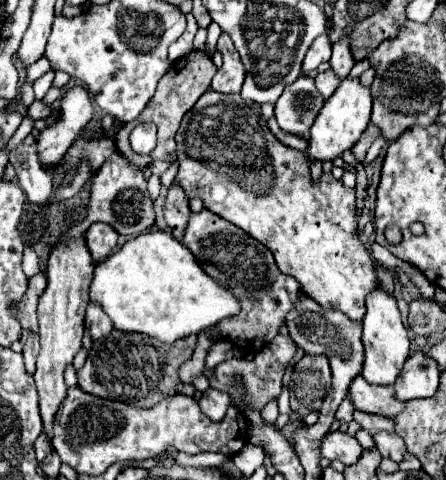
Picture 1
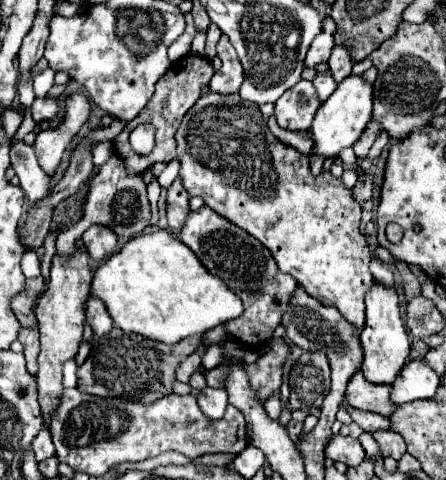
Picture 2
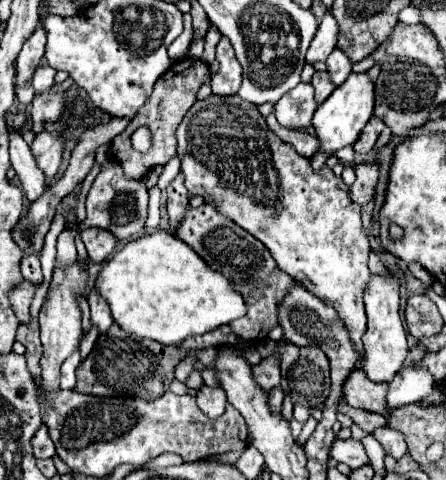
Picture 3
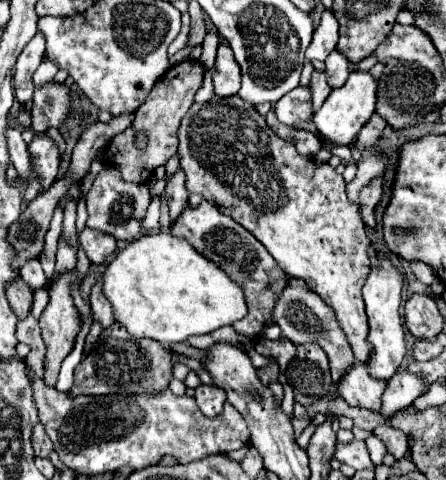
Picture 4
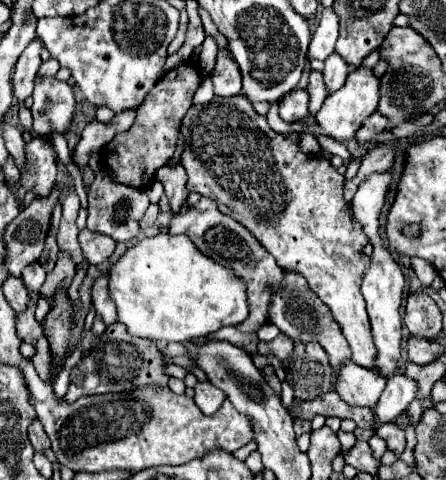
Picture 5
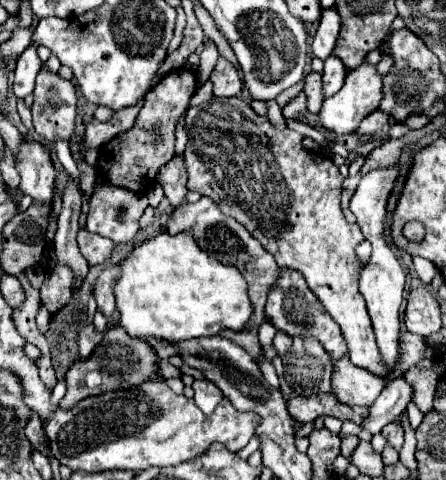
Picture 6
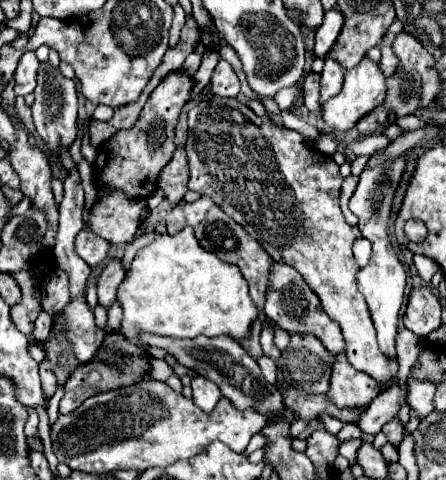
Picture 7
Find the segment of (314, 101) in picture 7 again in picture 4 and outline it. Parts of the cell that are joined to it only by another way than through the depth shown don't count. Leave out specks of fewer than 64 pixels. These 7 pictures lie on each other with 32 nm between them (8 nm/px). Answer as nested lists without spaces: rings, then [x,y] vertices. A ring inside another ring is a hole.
[[[312,72],[312,78],[310,78],[310,90],[312,90],[312,106],[314,106],[314,112],[322,106],[322,102],[328,98],[330,94],[330,88],[326,84],[326,76],[324,72]]]

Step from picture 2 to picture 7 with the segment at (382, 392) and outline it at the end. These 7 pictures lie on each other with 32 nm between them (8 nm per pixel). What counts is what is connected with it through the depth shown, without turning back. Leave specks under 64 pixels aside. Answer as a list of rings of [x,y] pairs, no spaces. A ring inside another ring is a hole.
[[[338,354],[332,362],[330,390],[326,398],[334,402],[338,408],[360,408],[370,404],[380,392],[378,382],[354,370],[344,354]]]

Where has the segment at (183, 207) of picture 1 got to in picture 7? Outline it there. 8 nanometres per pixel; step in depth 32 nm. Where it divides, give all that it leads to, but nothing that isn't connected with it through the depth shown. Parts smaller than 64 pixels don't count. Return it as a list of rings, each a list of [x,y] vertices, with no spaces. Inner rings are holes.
[[[176,148],[174,158],[168,162],[168,166],[162,170],[158,186],[162,188],[164,196],[170,200],[170,204],[182,202],[186,194],[188,184],[188,158],[184,148]]]

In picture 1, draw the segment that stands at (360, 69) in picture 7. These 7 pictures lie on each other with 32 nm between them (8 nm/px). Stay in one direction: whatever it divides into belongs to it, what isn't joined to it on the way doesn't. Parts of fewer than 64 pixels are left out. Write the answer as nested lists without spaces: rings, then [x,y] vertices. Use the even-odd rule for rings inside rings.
[[[344,78],[344,82],[336,88],[336,92],[324,102],[324,108],[318,112],[312,130],[310,130],[310,146],[306,150],[308,160],[334,160],[338,158],[344,150],[352,148],[362,132],[366,130],[370,122],[370,112],[372,112],[372,96],[370,88],[362,86],[358,78]]]

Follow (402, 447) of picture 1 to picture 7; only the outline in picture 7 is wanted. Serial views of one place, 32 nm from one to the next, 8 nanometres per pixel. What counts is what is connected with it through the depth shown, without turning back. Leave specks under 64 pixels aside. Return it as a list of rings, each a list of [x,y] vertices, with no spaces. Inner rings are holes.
[[[392,418],[392,420],[390,420],[388,424],[384,424],[384,428],[382,428],[382,432],[384,432],[386,438],[388,438],[388,442],[394,444],[394,446],[400,444],[400,440],[402,440],[402,430],[404,430],[404,426],[402,426],[402,422],[400,422],[398,418]]]

